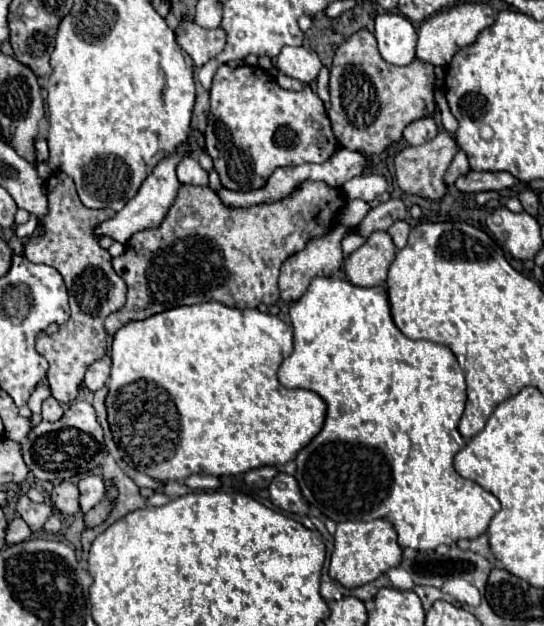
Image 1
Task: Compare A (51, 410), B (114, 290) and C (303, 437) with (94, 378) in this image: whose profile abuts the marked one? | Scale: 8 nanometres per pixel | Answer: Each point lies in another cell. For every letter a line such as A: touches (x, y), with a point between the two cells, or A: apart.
A: apart
B: touches (88, 367)
C: touches (110, 370)

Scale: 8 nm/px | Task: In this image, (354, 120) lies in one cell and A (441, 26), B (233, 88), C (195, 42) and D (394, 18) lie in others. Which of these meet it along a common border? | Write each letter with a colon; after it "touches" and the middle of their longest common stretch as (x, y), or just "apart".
A: touches (426, 62)
B: touches (332, 129)
C: apart
D: touches (385, 59)

